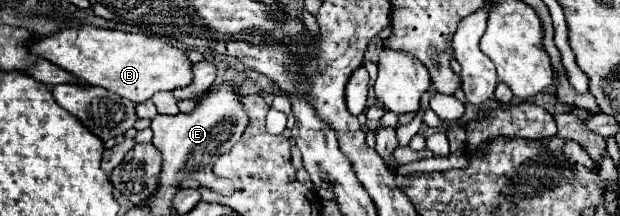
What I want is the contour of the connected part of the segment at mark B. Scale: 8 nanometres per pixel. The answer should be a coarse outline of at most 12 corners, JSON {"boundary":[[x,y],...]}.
{"boundary":[[83,25],[35,39],[85,83],[133,103],[193,81],[171,43]]}

